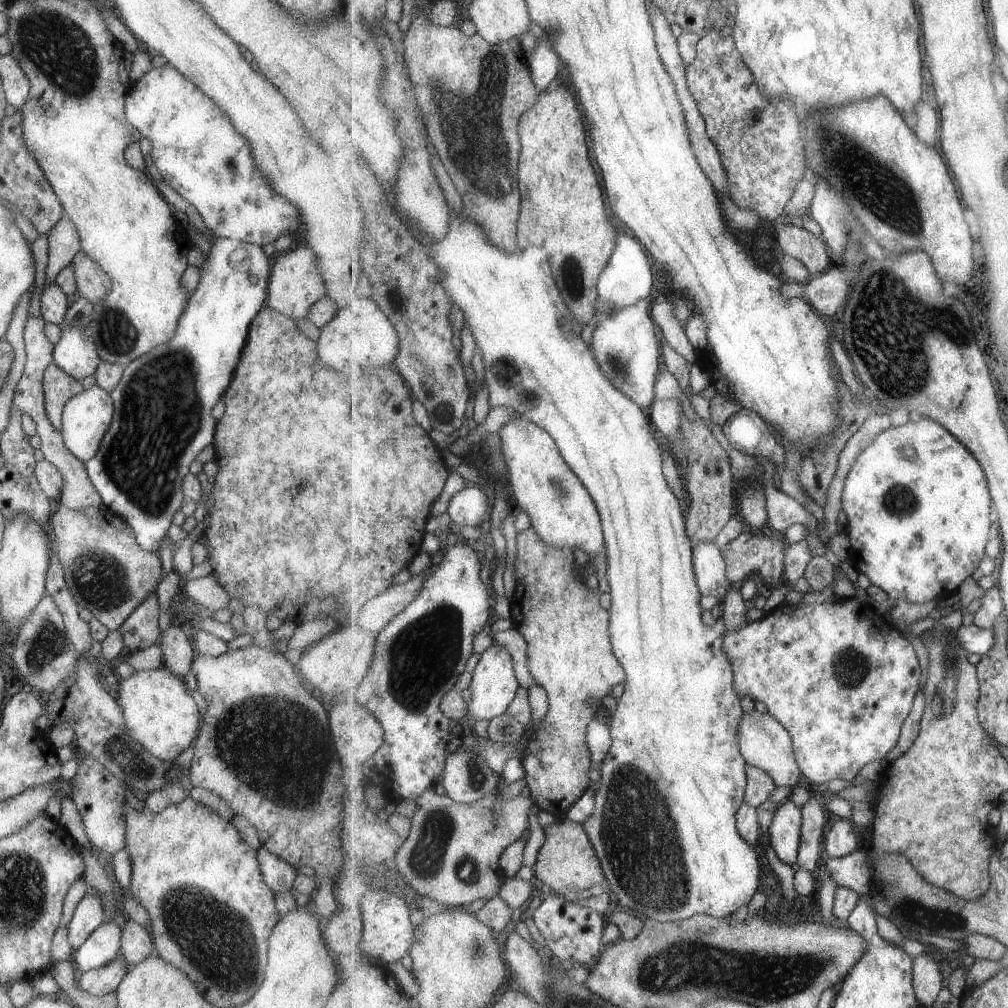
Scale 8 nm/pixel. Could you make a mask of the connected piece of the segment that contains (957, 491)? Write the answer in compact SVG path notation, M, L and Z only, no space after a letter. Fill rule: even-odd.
M932 418L882 432L862 450L846 480L842 502L852 540L851 562L898 601L924 604L958 593L962 582L986 558L986 546L997 532L995 500L980 459L947 426Z

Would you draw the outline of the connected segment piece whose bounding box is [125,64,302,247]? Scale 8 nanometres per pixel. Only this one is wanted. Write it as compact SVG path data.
M169 64L164 66L164 68L152 67L149 72L142 74L140 78L136 79L133 85L129 84L128 90L125 110L128 122L142 134L142 137L152 141L151 157L156 168L158 168L162 175L163 180L166 180L166 182L172 186L182 198L186 198L192 206L196 206L196 210L202 215L206 226L208 226L208 230L211 230L215 237L226 237L263 247L271 242L274 243L282 234L290 234L290 236L293 237L293 235L298 232L298 228L302 226L302 219L300 218L300 212L296 210L296 206L294 206L292 202L288 202L282 194L278 194L276 190L272 190L272 186L270 186L268 180L260 174L260 170L258 170L256 162L254 162L254 158L252 158L252 148L248 146L248 140L246 140L244 136L237 134L236 130L234 130L234 125L230 122L230 117L191 80L188 80L188 78L180 74L176 68Z

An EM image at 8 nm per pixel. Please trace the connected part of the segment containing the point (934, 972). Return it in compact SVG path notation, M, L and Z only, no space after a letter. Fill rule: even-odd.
M926 952L915 958L915 985L918 998L925 1007L933 1006L945 986L940 964Z

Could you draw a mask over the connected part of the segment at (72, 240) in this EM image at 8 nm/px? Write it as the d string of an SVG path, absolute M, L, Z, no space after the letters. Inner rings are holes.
M68 215L52 227L47 234L49 240L48 264L44 285L39 289L46 288L50 282L55 282L56 277L66 266L72 264L74 257L81 251L80 237L76 225Z

